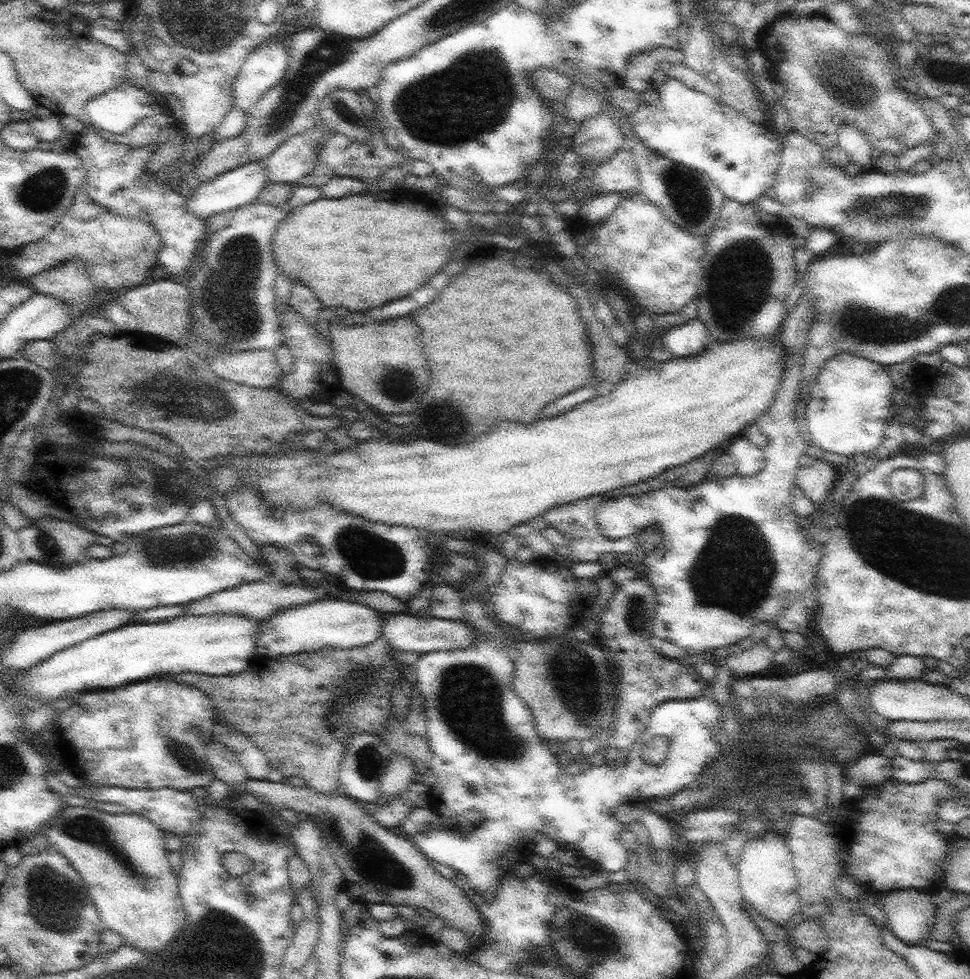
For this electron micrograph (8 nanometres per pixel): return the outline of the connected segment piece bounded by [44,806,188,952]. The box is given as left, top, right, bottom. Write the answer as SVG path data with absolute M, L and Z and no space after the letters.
M66 806L48 822L44 833L53 850L62 853L80 873L105 928L122 935L126 944L148 952L160 952L176 940L182 926L186 926L188 916L184 914L186 910L178 892L178 871L168 860L169 851L160 826L140 814L110 814L97 808Z

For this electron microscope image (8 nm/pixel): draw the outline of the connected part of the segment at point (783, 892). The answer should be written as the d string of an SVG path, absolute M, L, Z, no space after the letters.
M766 832L764 836L755 836L742 849L740 863L736 866L744 902L752 905L767 920L775 924L784 924L792 920L799 910L799 892L797 891L797 872L794 866L792 850L776 832Z

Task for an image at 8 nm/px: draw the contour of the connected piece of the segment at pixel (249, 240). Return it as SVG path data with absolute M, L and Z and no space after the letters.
M303 181L295 188L285 205L279 207L253 200L234 210L228 226L219 228L207 237L200 252L202 264L196 263L192 270L194 282L191 272L188 273L190 282L186 281L192 302L192 339L187 344L188 349L196 351L202 360L207 361L210 356L214 356L216 349L226 352L262 349L272 351L284 345L279 316L276 314L274 282L278 270L272 250L273 234L291 210L322 197L321 187Z

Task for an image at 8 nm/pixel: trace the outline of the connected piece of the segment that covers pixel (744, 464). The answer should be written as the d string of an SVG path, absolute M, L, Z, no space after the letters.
M745 434L742 438L733 439L727 450L737 460L737 476L753 477L764 468L764 449L755 446Z

